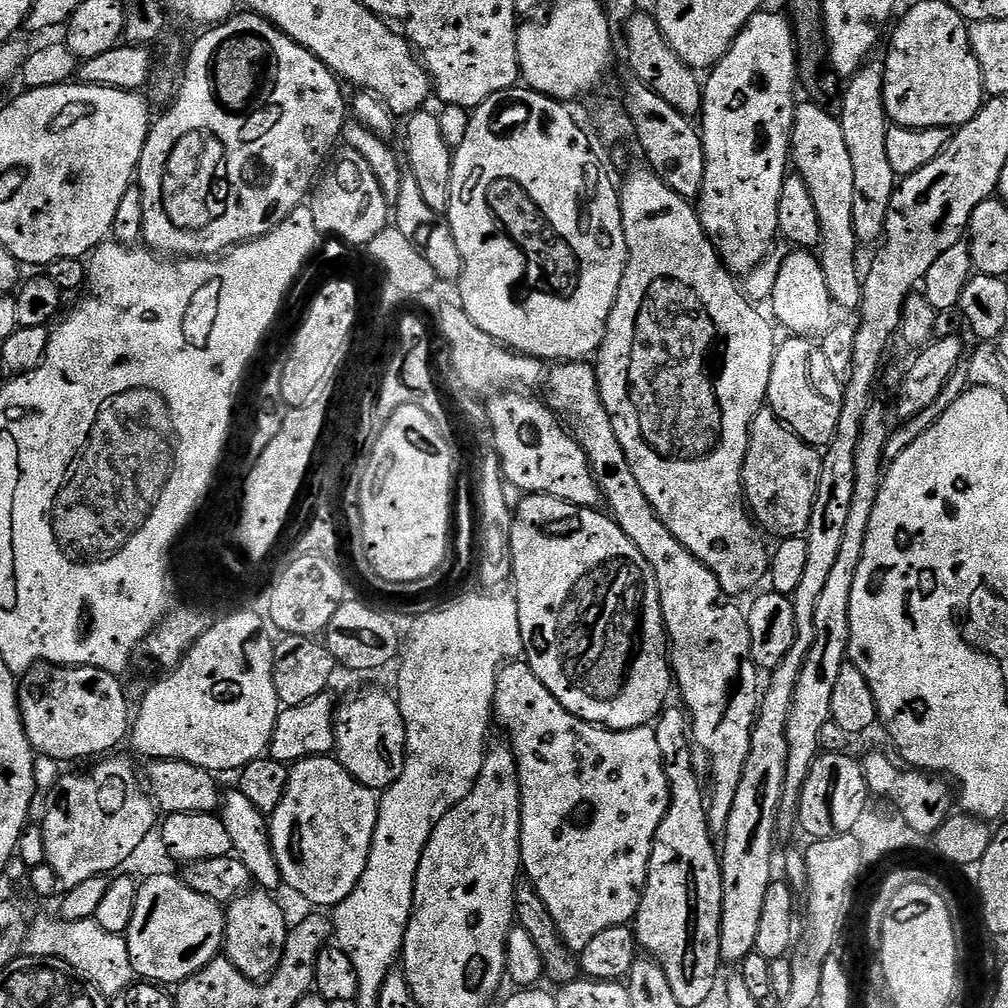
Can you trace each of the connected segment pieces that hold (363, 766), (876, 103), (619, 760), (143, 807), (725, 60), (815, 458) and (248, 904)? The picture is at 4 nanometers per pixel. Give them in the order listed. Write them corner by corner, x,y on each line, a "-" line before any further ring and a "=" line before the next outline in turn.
368,688
352,696
334,712
336,747
334,755
340,765
359,784
373,790
388,788
402,774
406,750
406,726
402,722
400,705
391,691
=
878,60
869,61
847,81
847,84
838,119
854,167
854,230
861,245
875,245
884,235
890,202
898,183
886,153
888,119
884,108
883,63
=
509,662
500,669
494,686
492,715
495,723
497,725
500,723
508,731
507,743
516,760
516,773
520,779
520,862
527,879
531,880
532,885
538,890
542,902
546,902
560,931
560,939
569,948
579,950
586,946
586,942
590,942
590,938
602,934
602,930
610,930
610,926
631,925
636,919
636,911
640,909
640,896
644,893
644,883
648,881
652,844
656,841
658,826
666,814
670,799
662,750
658,750
655,727
645,726
616,732
612,728
587,724
585,720
570,714
560,705
558,698
554,698
554,694
550,694
550,690
546,690
546,686
538,682
538,678
526,662
=
104,760
81,776
62,777
53,786
44,804
44,859
60,879
61,885
69,890
95,876
115,873
157,824
158,809
141,777
140,780
136,777
135,766
128,760
=
761,10
755,12
750,18
750,22
736,36
735,42
730,46
730,50
723,58
715,64
715,66
707,73
706,79
703,81
704,101
700,107
698,117
698,127
700,137
702,138
702,146
706,154
706,174
704,181
700,187
700,195
695,201
694,207
702,226
708,235
708,241
716,248
717,254
724,267
737,278
744,278
757,266
762,259
767,257
773,251
772,243
778,240
780,227
778,226
778,202
782,198
782,186
790,172
790,155
792,123
794,122
794,114
798,97
796,97
796,88
798,92
798,61
796,59
796,37
792,35
792,25
787,15
776,12
768,12
769,10
=
761,408
760,413
753,418
748,431
742,479
747,507
755,523
765,533
768,531
775,538
804,536
807,533
818,490
821,459
821,453
811,444
798,439
772,413
771,408
=
249,890
243,896
236,897
226,908
226,919
224,921
224,942
228,959
238,966
238,970
248,980
263,982
275,972
284,957
284,947
290,927
290,920
284,917
280,904
275,900
275,895
264,890

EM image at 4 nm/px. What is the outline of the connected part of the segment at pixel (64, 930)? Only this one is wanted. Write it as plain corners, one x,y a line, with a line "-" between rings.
95,918
80,921
55,920
31,921
28,937
24,940
24,952
30,956
49,956
64,960
77,972
86,974
91,983
97,985
109,998
132,987
137,979
134,966
130,962
130,950
124,936
110,934
98,926

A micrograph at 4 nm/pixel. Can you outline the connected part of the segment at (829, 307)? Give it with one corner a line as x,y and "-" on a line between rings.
792,250
792,253
783,257
781,269
778,270
778,276
774,281
770,304
775,323
786,326
792,336
823,338
832,329
834,303
830,291
826,288
820,261
811,251

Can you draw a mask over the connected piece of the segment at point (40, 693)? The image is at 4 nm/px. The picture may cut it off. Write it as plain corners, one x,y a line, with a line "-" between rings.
43,662
23,673
18,684
20,720
33,753
52,760
84,760
116,748
130,732
128,696
115,672

